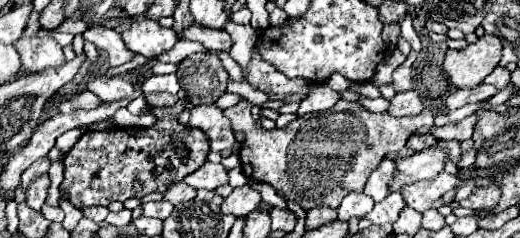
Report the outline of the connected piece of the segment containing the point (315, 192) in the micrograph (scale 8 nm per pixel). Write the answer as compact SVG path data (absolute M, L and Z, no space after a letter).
M241 100L237 106L225 110L225 116L231 120L233 132L243 132L245 134L245 140L241 144L241 166L243 166L245 176L249 176L255 182L267 182L275 190L281 190L287 200L295 202L305 212L311 210L311 208L315 208L315 206L321 206L321 204L327 204L331 208L339 208L341 200L349 192L363 192L363 186L365 186L369 174L379 166L379 162L385 158L385 154L399 152L401 148L405 148L407 138L415 130L419 130L419 128L423 128L424 126L429 129L430 133L436 139L456 139L462 142L472 137L474 126L477 122L477 115L474 112L456 124L437 127L434 124L435 117L429 110L423 110L417 116L401 116L401 118L397 118L397 116L389 116L387 112L373 114L373 112L365 110L359 102L339 100L327 112L315 112L311 116L299 116L297 120L293 120L291 124L287 124L285 128L265 130L265 128L261 128L259 124L253 122L251 106L253 106L251 102Z

